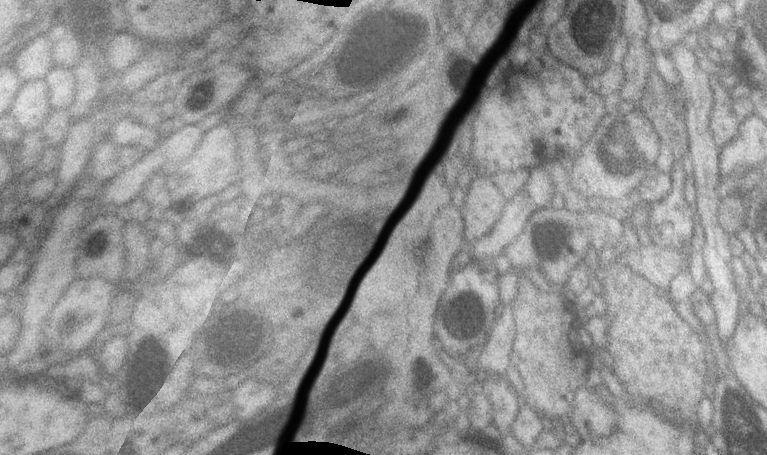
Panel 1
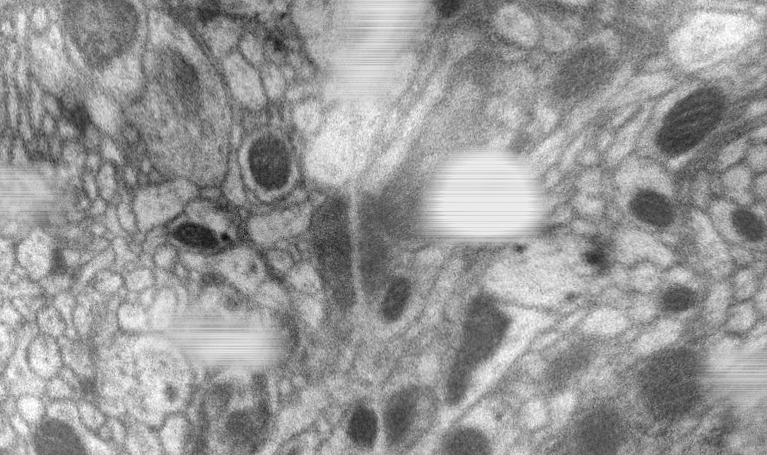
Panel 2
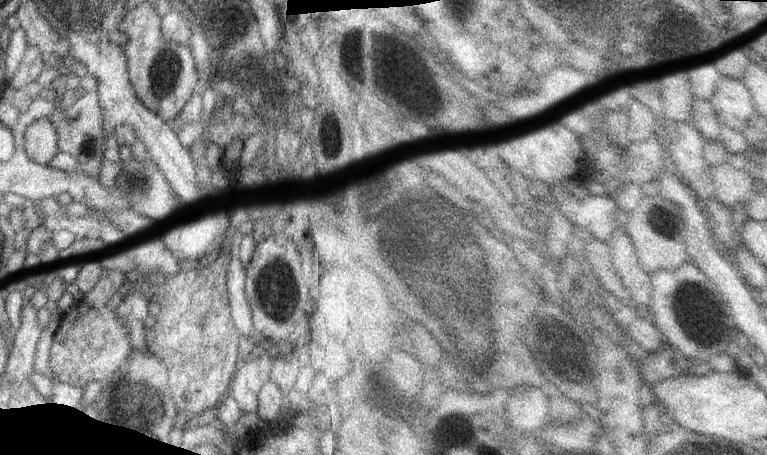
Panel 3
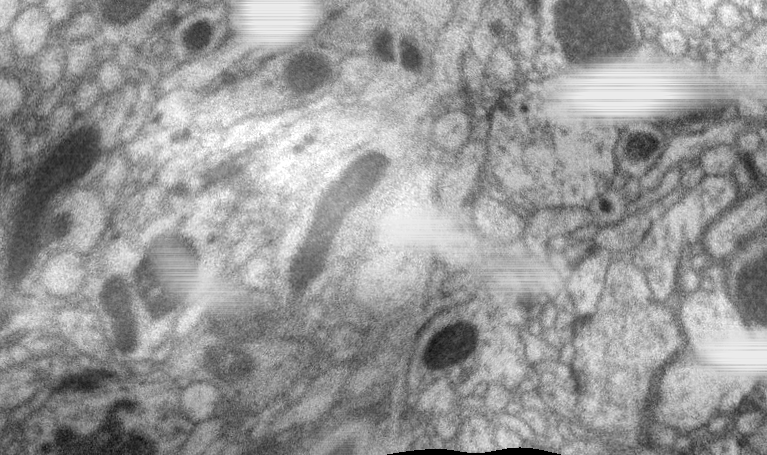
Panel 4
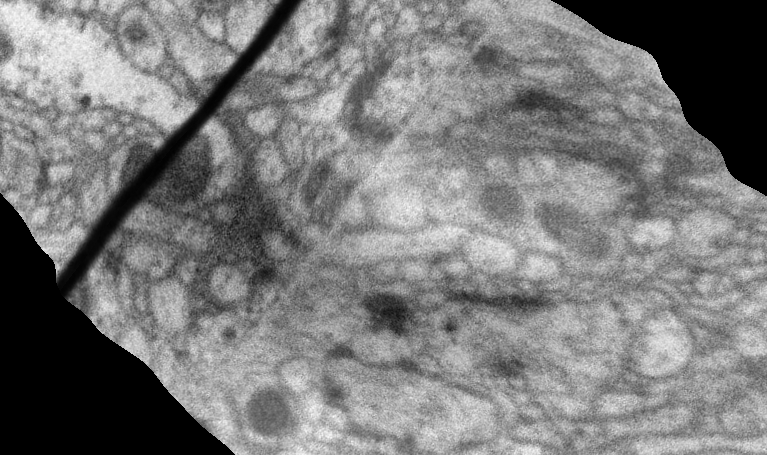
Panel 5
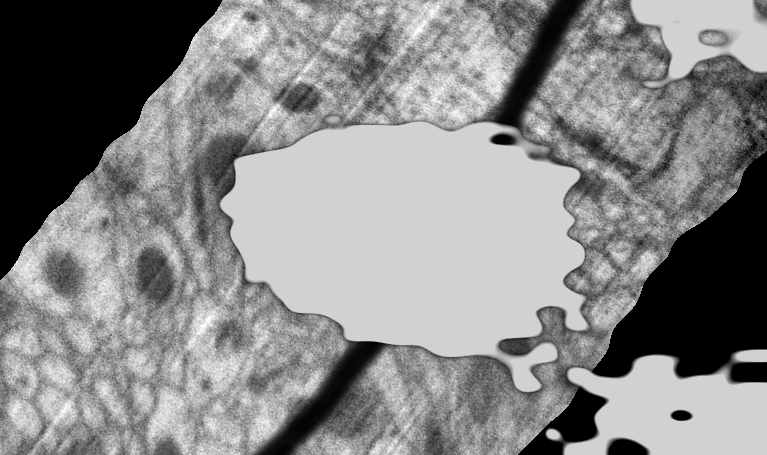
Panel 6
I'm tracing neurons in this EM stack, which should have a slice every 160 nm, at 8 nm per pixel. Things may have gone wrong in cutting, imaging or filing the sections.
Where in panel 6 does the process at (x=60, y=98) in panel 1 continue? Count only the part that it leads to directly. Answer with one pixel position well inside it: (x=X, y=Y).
(x=59, y=373)

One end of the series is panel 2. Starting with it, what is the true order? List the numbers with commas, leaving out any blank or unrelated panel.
2, 3, 1, 6, 4, 5

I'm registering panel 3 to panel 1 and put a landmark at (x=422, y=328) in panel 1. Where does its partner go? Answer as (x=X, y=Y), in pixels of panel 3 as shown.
(x=336, y=345)

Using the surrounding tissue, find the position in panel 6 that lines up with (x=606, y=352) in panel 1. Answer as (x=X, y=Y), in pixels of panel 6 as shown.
(x=615, y=137)

